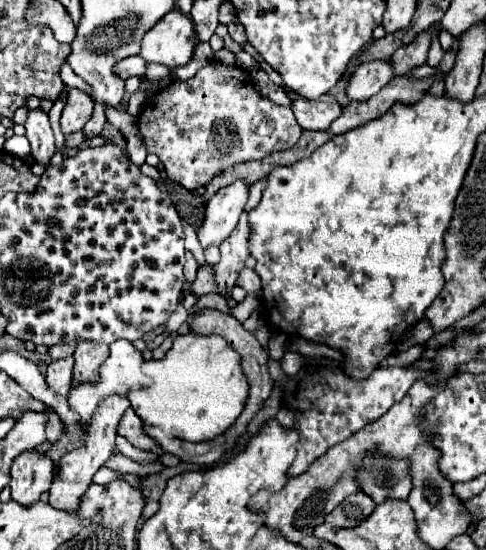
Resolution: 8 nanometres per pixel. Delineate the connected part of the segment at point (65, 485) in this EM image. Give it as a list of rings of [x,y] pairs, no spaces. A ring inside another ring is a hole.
[[[109,396],[107,400],[103,400],[103,404],[99,404],[99,408],[95,410],[95,416],[87,428],[87,436],[83,440],[83,444],[67,454],[61,456],[57,470],[55,470],[55,480],[51,484],[49,490],[49,504],[55,508],[63,508],[63,510],[73,510],[77,508],[81,496],[85,494],[87,486],[93,480],[93,474],[109,460],[109,456],[115,452],[115,440],[117,440],[117,424],[121,420],[121,416],[125,414],[125,410],[129,408],[129,400],[123,396]]]

